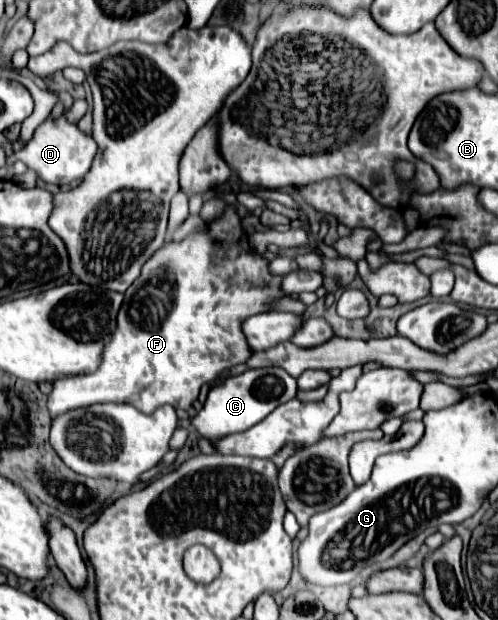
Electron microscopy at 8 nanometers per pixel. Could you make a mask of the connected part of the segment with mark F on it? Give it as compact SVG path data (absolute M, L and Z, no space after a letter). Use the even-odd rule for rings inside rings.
M232 207L210 223L206 231L190 235L182 243L164 245L154 253L154 259L146 261L134 287L124 293L124 303L116 317L116 331L102 351L100 367L94 373L64 377L54 383L48 395L50 417L54 419L66 411L96 403L130 403L142 413L152 413L160 405L172 405L194 413L192 403L200 387L216 379L224 369L244 363L250 357L252 349L240 331L242 319L268 311L268 303L284 295L280 291L280 279L280 275L270 275L268 261L252 251Z

